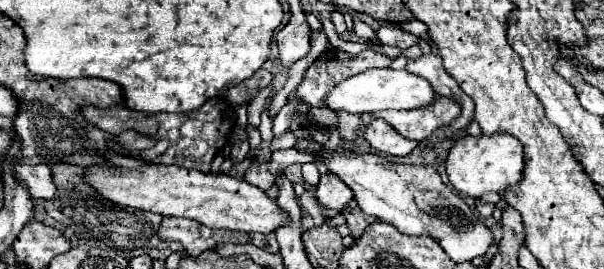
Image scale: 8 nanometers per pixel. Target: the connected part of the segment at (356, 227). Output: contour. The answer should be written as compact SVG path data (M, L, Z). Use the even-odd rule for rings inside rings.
M354 199L348 203L348 207L350 207L350 211L342 211L342 215L344 215L346 225L348 225L348 229L350 229L350 235L352 235L354 239L360 239L362 233L366 231L366 227L372 225L374 221L378 221L378 219L374 219L372 215L362 213L360 207L358 207L358 203L356 203Z

